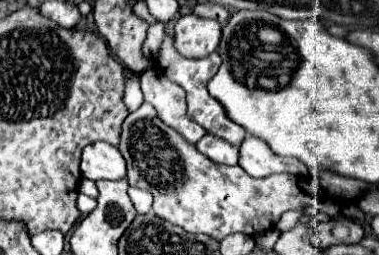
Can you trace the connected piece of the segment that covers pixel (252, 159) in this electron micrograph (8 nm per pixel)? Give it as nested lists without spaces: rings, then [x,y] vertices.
[[[247,135],[239,147],[239,165],[251,177],[269,177],[283,171],[293,175],[309,175],[309,167],[305,163],[301,163],[299,159],[275,155],[263,139],[253,135]]]

